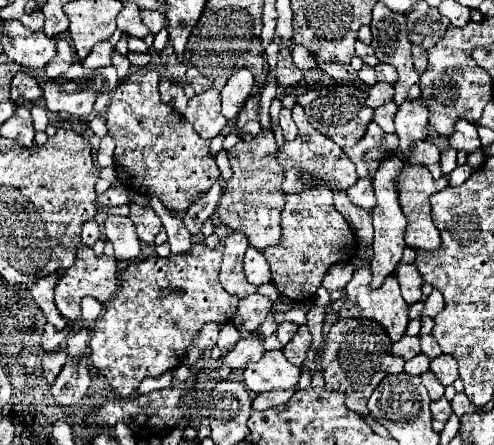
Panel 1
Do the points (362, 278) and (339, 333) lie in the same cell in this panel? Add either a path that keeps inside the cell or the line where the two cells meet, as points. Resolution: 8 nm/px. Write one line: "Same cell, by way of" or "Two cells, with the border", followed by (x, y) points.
Two cells, with the border (339, 318), (375, 320), (377, 323), (381, 324), (381, 327), (385, 328), (385, 331), (388, 333), (389, 339), (392, 340), (393, 343)

